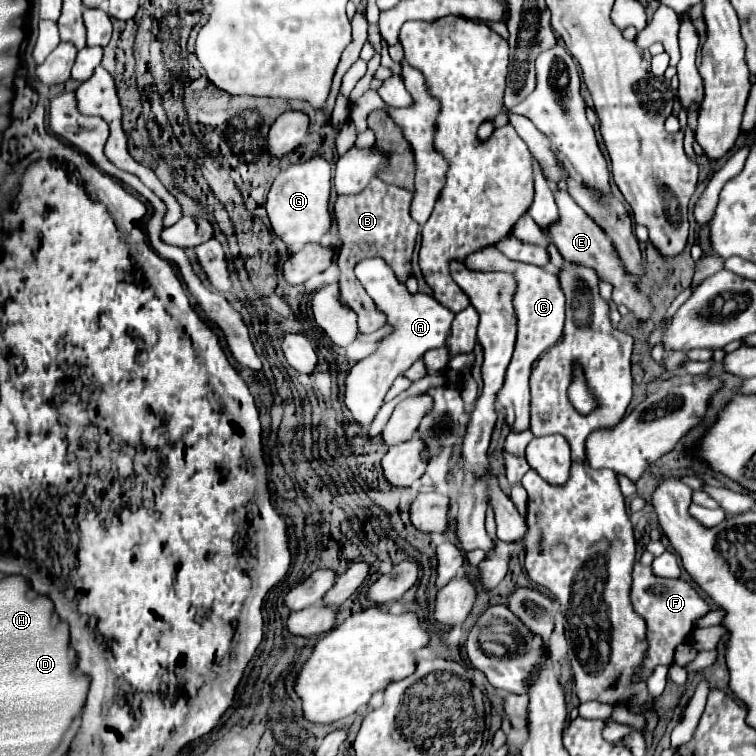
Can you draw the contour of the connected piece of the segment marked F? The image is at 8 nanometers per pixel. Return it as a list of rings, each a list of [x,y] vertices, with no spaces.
[[[635,563],[633,567],[633,587],[631,587],[631,601],[635,611],[647,621],[647,639],[649,651],[645,657],[645,665],[641,675],[647,679],[655,665],[669,667],[675,657],[675,649],[689,641],[695,623],[705,617],[711,607],[709,603],[693,589],[693,585],[685,579],[661,579],[653,575],[651,567]]]

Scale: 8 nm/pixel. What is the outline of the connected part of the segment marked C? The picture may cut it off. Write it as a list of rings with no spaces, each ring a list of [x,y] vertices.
[[[487,247],[481,251],[475,251],[467,259],[467,267],[475,271],[513,271],[517,277],[517,293],[513,297],[515,313],[517,313],[517,343],[513,359],[507,367],[505,383],[497,393],[497,403],[505,407],[507,423],[513,431],[523,431],[529,427],[529,375],[533,369],[533,363],[539,359],[541,353],[551,349],[563,335],[563,323],[565,323],[565,295],[559,287],[559,277],[555,271],[509,261],[499,249]]]

